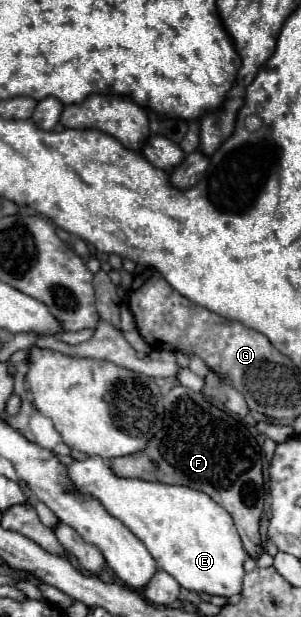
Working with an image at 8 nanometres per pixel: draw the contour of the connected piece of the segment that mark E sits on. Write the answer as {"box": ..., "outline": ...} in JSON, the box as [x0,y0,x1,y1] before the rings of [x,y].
{"box":[67,457,247,599],"outline":[[[101,457],[73,461],[67,467],[67,479],[79,495],[95,497],[111,517],[135,533],[157,561],[157,567],[175,577],[183,589],[225,599],[241,593],[247,551],[243,549],[231,515],[207,493],[185,485],[115,477]]]}

